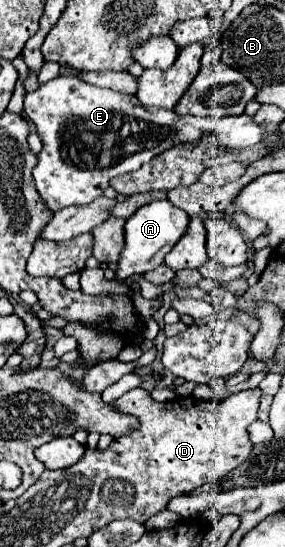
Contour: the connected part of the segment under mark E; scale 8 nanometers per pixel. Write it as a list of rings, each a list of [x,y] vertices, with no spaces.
[[[55,77],[25,95],[23,111],[33,121],[43,149],[37,155],[33,179],[37,191],[53,213],[69,205],[85,205],[103,195],[109,179],[131,173],[175,145],[197,143],[213,135],[223,149],[245,149],[261,141],[261,127],[251,115],[193,117],[167,109],[145,109],[135,95],[95,87],[79,77]]]

